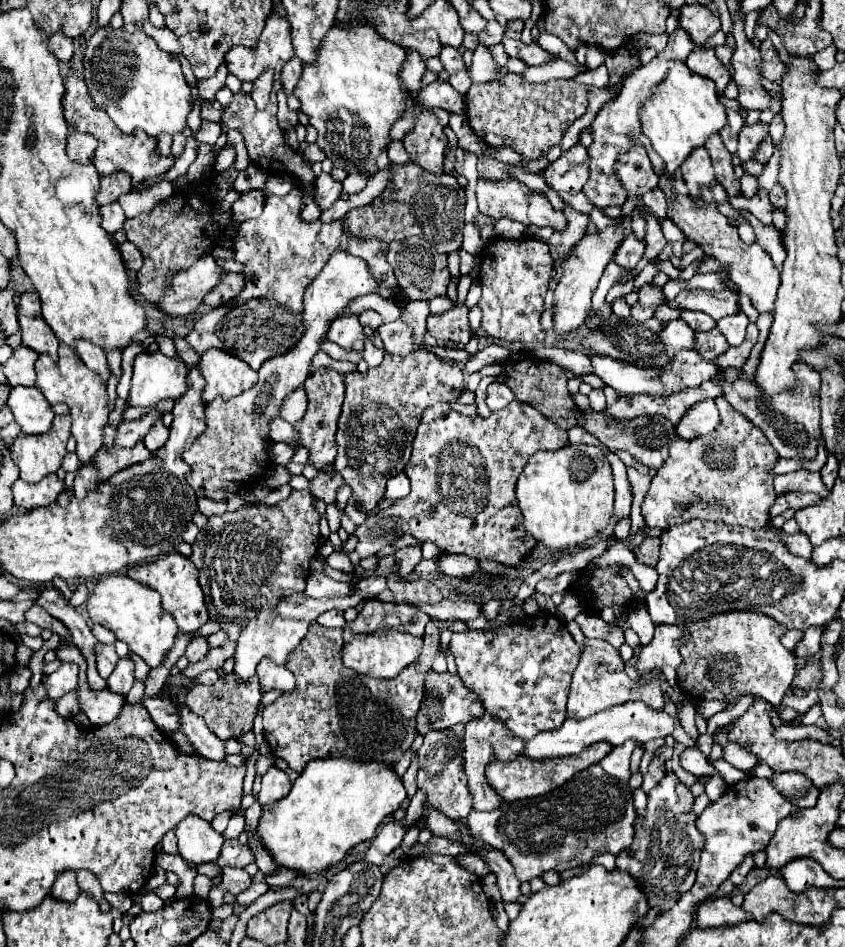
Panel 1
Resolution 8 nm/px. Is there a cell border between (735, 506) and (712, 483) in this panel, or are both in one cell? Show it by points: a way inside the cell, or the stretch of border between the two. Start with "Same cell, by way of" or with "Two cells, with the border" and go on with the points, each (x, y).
Same cell, by way of (727, 490)

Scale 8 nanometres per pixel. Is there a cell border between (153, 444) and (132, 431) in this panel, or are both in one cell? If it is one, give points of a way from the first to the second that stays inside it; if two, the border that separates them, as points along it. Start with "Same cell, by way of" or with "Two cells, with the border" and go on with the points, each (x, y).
Two cells, with the border (144, 441), (146, 434), (150, 432), (152, 426), (154, 426), (156, 422), (161, 421)

